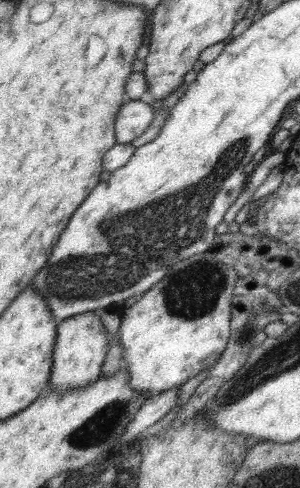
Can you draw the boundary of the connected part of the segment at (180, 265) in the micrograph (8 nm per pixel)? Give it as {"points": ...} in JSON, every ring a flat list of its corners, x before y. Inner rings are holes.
{"points":[[209,250,190,255,171,265,156,285,122,311,117,328,122,347,120,367,128,373,132,391,148,397,174,389,218,361,230,335,230,300,238,280,227,266]]}

